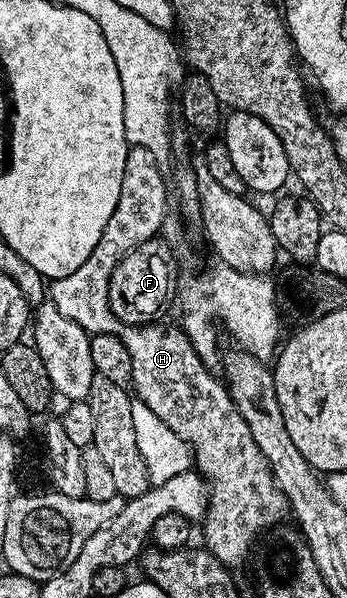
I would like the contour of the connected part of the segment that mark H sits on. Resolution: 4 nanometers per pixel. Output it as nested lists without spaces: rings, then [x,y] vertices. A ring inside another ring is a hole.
[[[132,147],[127,156],[127,162],[123,168],[123,188],[119,188],[119,204],[115,204],[115,212],[111,212],[111,220],[107,220],[107,228],[103,228],[103,236],[99,236],[99,244],[96,245],[95,252],[91,252],[91,256],[87,256],[87,260],[83,260],[83,264],[79,264],[79,268],[75,268],[75,272],[71,272],[71,276],[63,276],[62,278],[52,279],[51,285],[47,290],[48,301],[55,304],[55,308],[59,308],[59,312],[63,312],[63,316],[67,316],[67,320],[75,320],[75,324],[79,324],[79,328],[83,328],[92,336],[94,334],[118,334],[123,340],[123,344],[127,344],[127,352],[131,352],[131,364],[133,365],[133,380],[131,383],[132,389],[137,389],[136,397],[143,403],[147,404],[147,408],[151,408],[151,412],[155,412],[155,416],[159,416],[159,420],[163,420],[163,424],[167,424],[167,428],[171,428],[171,432],[175,432],[175,436],[179,436],[179,440],[183,440],[189,445],[193,452],[193,461],[196,469],[199,471],[202,478],[205,479],[209,487],[209,507],[205,510],[203,525],[205,525],[205,542],[213,555],[215,555],[226,568],[234,568],[233,566],[241,566],[250,561],[251,555],[254,553],[255,547],[259,539],[264,535],[265,531],[272,530],[274,526],[280,526],[286,521],[287,515],[290,513],[289,501],[285,498],[285,494],[277,487],[277,481],[273,479],[271,468],[267,464],[267,460],[263,456],[263,452],[259,450],[259,444],[255,444],[254,437],[251,436],[251,428],[247,428],[247,420],[243,420],[243,416],[239,412],[239,408],[233,403],[233,397],[229,394],[228,385],[220,377],[217,378],[208,370],[206,359],[200,358],[196,348],[193,346],[189,335],[184,329],[173,326],[161,326],[162,324],[150,324],[148,326],[126,326],[123,325],[111,312],[111,304],[109,303],[109,285],[111,284],[111,272],[115,272],[115,268],[119,264],[119,260],[123,260],[123,256],[127,256],[127,252],[131,252],[139,244],[143,244],[149,238],[158,237],[161,226],[161,221],[165,218],[165,204],[167,198],[167,178],[163,175],[162,167],[157,165],[157,162],[151,156],[151,152],[147,148]]]

